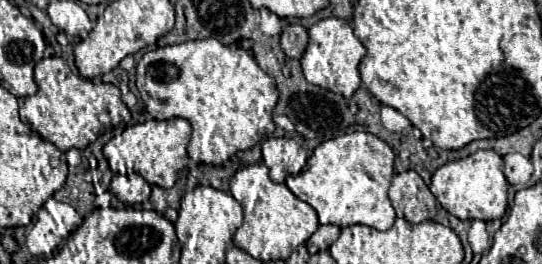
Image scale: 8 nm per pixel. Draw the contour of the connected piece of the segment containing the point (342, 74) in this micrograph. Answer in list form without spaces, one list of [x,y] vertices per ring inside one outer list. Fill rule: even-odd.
[[[325,18],[309,28],[309,44],[301,58],[303,74],[309,84],[327,88],[335,94],[351,98],[361,84],[359,62],[365,56],[365,46],[353,34],[353,28],[339,18]]]

